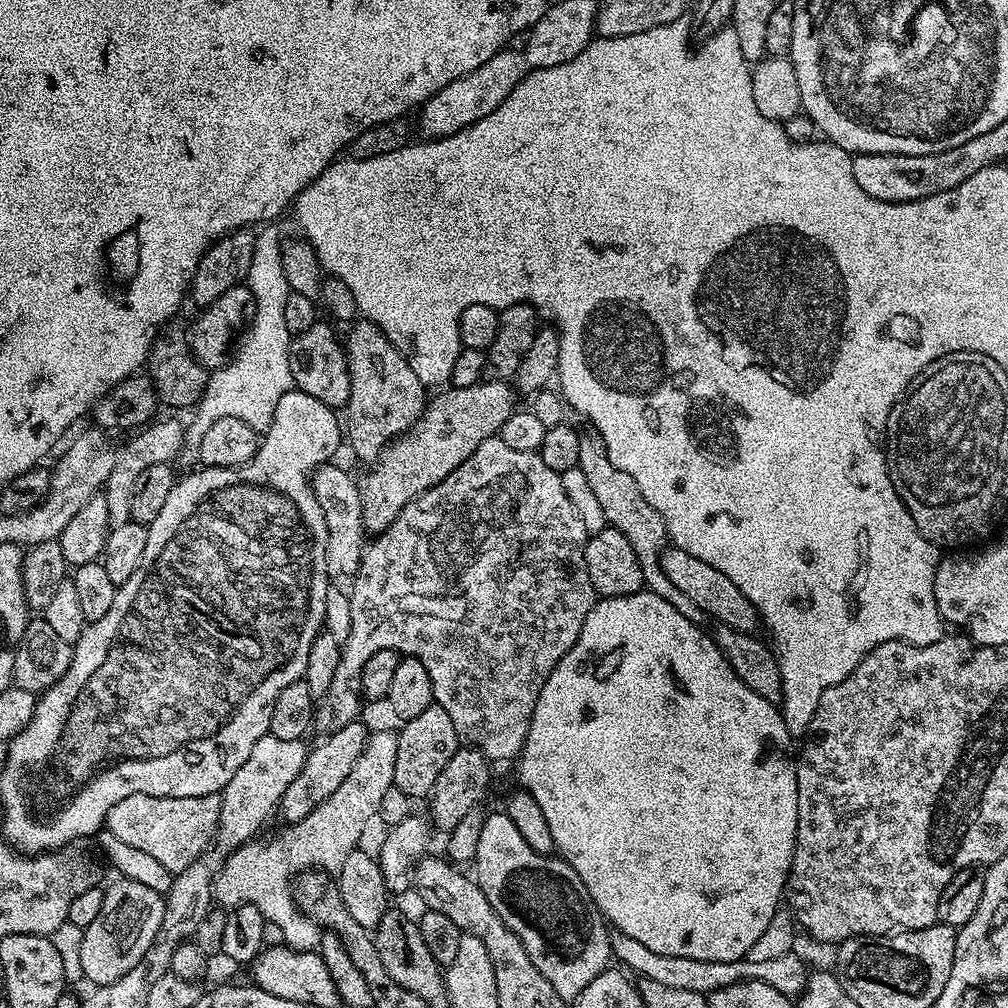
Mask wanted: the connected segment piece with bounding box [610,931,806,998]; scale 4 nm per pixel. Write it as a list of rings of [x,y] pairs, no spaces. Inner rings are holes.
[[[618,931],[611,933],[610,946],[613,957],[617,961],[625,960],[637,972],[637,977],[653,980],[662,986],[671,986],[674,990],[694,990],[703,996],[722,990],[726,986],[734,986],[743,980],[757,980],[766,982],[766,986],[774,986],[778,994],[796,998],[801,995],[806,984],[804,964],[794,956],[795,954],[767,959],[766,962],[748,962],[745,959],[730,962],[706,962],[698,958],[674,958],[674,954],[654,954],[654,950],[646,950],[642,942],[637,942],[636,939]]]

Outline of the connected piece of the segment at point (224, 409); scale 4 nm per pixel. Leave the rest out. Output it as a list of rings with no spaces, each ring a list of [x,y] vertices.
[[[261,231],[257,235],[254,258],[250,258],[250,270],[246,277],[246,286],[252,291],[254,311],[234,355],[227,364],[215,369],[204,384],[200,402],[194,408],[196,420],[187,421],[183,429],[185,453],[199,453],[202,434],[206,434],[206,430],[210,430],[218,418],[238,418],[238,422],[246,422],[246,426],[258,434],[267,432],[278,406],[278,398],[293,391],[288,361],[293,333],[284,330],[284,307],[290,289],[284,277],[280,249],[281,245],[276,244],[270,233]]]

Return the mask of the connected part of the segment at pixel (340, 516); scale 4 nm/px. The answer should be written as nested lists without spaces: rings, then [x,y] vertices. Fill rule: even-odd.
[[[336,462],[321,464],[311,473],[312,489],[318,498],[318,506],[322,506],[322,514],[326,518],[328,541],[326,542],[326,558],[328,559],[329,577],[355,577],[360,571],[360,559],[364,557],[366,547],[366,529],[362,518],[362,502],[360,501],[359,483]]]

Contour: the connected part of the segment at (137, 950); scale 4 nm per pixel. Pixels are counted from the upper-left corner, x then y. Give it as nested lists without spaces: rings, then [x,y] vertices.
[[[125,878],[117,879],[117,881],[117,884],[107,885],[104,888],[102,914],[98,914],[98,918],[94,918],[94,922],[90,922],[90,926],[83,929],[81,935],[84,937],[80,940],[80,968],[84,971],[85,978],[89,980],[89,985],[92,986],[118,982],[118,978],[122,978],[122,974],[130,974],[130,970],[134,970],[134,966],[138,966],[138,962],[142,962],[146,950],[150,950],[150,946],[156,941],[156,935],[162,926],[164,896],[138,881]]]

